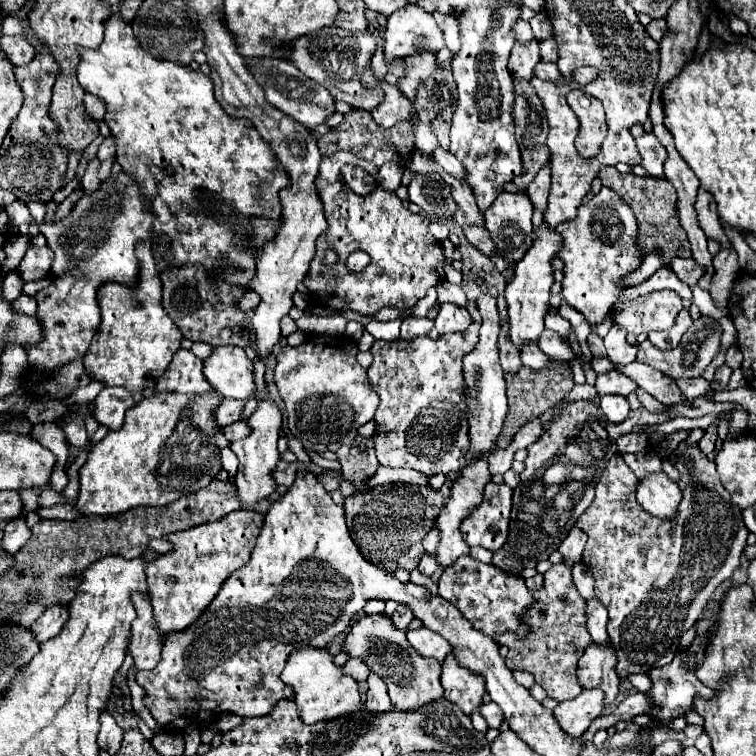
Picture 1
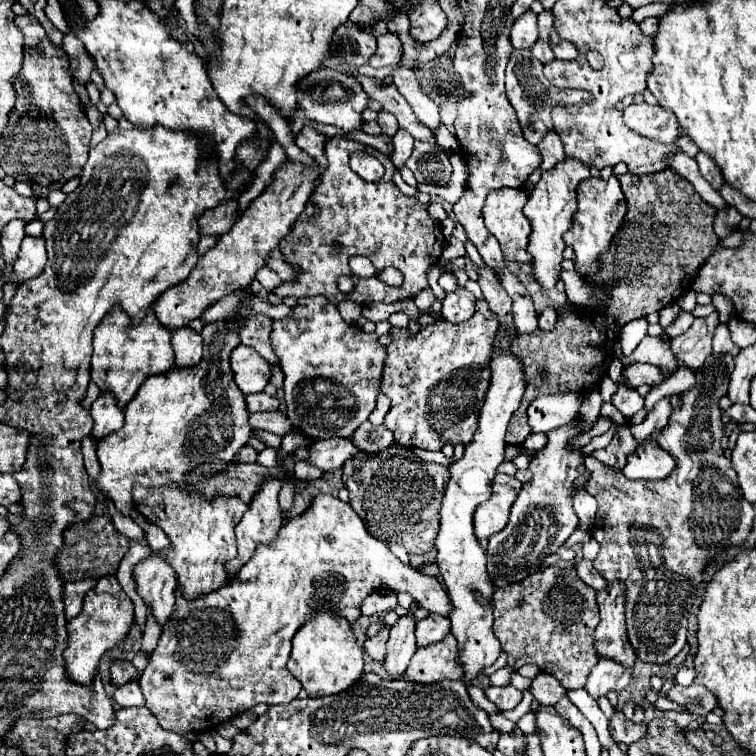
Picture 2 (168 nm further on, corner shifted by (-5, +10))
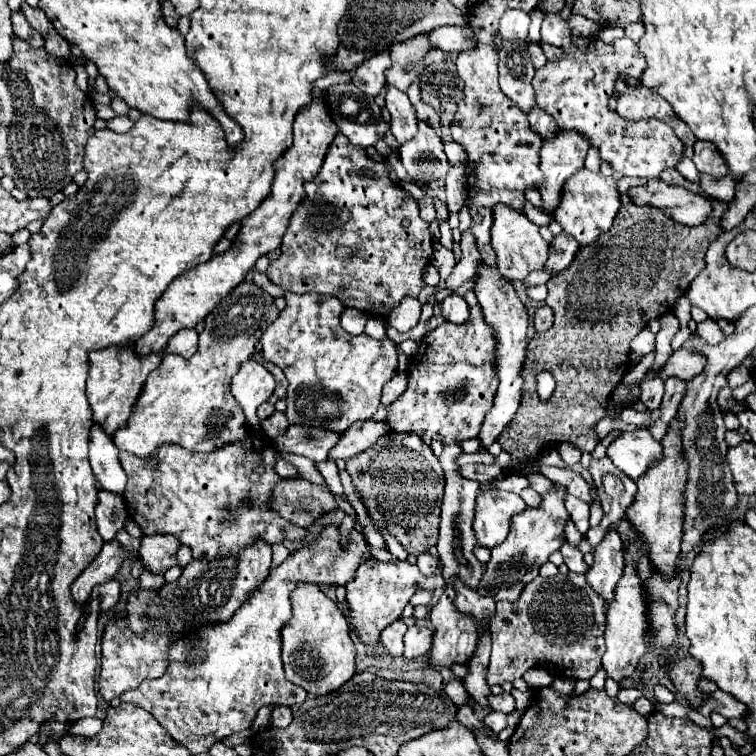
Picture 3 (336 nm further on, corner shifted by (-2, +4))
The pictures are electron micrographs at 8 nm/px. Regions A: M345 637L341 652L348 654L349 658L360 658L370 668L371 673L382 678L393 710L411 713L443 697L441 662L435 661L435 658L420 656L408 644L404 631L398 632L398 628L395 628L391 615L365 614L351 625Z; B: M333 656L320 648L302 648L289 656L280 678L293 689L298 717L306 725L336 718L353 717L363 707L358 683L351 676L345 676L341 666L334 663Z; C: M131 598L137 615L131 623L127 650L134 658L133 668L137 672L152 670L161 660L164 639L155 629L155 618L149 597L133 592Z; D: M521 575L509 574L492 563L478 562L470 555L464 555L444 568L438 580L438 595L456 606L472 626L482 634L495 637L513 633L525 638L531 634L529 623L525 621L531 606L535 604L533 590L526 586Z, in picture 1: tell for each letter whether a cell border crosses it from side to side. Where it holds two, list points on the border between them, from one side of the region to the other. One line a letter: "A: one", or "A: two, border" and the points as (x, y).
A: one
B: one
C: one
D: one

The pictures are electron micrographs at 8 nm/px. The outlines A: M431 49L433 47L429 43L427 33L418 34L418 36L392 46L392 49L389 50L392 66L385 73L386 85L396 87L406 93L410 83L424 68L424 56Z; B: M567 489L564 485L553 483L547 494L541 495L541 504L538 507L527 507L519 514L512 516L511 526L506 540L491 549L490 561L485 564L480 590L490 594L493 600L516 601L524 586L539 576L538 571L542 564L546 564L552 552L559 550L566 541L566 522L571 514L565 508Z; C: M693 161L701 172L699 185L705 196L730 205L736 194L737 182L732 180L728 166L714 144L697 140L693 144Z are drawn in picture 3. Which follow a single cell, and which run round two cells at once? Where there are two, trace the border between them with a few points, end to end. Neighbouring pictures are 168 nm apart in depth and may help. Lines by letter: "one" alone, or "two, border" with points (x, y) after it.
A: one
B: one
C: two, border (701, 174), (708, 173), (712, 177), (728, 175)

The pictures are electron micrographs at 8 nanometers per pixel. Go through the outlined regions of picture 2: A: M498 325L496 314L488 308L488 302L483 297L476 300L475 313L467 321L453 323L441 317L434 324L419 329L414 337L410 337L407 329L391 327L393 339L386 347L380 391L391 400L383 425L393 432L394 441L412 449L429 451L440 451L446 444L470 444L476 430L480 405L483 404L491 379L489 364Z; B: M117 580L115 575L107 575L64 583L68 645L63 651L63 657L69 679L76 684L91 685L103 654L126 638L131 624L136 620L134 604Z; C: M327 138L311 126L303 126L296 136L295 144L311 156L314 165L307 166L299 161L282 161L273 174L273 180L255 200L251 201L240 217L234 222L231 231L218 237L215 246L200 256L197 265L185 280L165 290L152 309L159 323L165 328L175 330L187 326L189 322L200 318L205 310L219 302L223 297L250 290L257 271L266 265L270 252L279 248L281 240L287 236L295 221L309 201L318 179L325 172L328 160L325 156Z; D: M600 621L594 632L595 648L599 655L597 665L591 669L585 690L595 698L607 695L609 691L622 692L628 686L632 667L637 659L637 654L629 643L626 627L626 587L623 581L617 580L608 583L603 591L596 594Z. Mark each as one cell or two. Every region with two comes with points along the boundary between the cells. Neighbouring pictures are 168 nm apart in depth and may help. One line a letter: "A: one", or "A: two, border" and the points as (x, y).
A: one
B: two, border (98, 577), (94, 586), (84, 596), (78, 613), (68, 620)
C: one
D: two, border (599, 657), (603, 655), (613, 657), (631, 668)

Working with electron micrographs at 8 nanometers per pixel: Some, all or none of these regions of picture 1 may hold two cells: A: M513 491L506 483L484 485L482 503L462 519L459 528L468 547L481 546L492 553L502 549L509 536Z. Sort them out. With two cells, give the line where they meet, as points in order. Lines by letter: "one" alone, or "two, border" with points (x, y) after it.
A: one

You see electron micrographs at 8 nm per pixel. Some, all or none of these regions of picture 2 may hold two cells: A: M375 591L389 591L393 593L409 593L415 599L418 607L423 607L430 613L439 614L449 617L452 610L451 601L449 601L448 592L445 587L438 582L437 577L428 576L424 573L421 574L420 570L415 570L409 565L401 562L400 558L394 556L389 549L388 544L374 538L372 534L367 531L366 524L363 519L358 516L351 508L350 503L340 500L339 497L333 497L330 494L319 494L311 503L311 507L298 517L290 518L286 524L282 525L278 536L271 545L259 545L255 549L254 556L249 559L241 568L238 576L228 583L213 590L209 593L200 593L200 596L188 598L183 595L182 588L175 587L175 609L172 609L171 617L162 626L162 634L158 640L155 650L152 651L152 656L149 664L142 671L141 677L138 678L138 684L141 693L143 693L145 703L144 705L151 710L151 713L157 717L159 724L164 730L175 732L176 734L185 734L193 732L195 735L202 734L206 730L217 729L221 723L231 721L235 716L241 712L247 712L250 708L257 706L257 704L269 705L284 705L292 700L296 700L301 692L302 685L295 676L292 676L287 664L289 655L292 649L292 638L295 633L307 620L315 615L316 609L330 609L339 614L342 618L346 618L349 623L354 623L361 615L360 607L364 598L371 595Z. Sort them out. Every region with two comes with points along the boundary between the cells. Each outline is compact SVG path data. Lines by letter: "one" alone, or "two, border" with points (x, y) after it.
A: one

